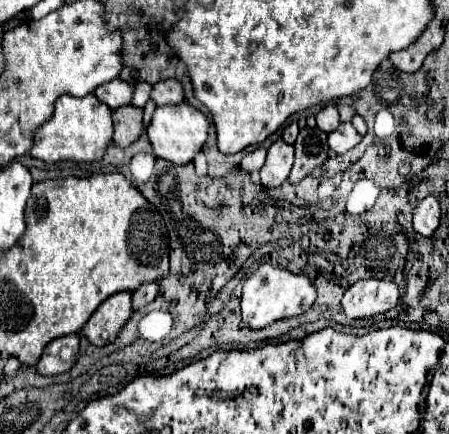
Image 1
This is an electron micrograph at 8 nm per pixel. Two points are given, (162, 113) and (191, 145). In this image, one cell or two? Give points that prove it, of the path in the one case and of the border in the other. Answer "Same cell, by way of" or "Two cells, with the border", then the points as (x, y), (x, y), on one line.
Same cell, by way of (172, 132)

